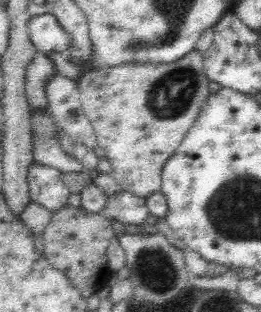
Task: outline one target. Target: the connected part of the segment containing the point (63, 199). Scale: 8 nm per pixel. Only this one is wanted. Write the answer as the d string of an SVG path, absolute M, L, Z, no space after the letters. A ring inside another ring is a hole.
M32 161L26 178L31 203L38 203L51 213L68 206L72 192L65 185L60 170Z

